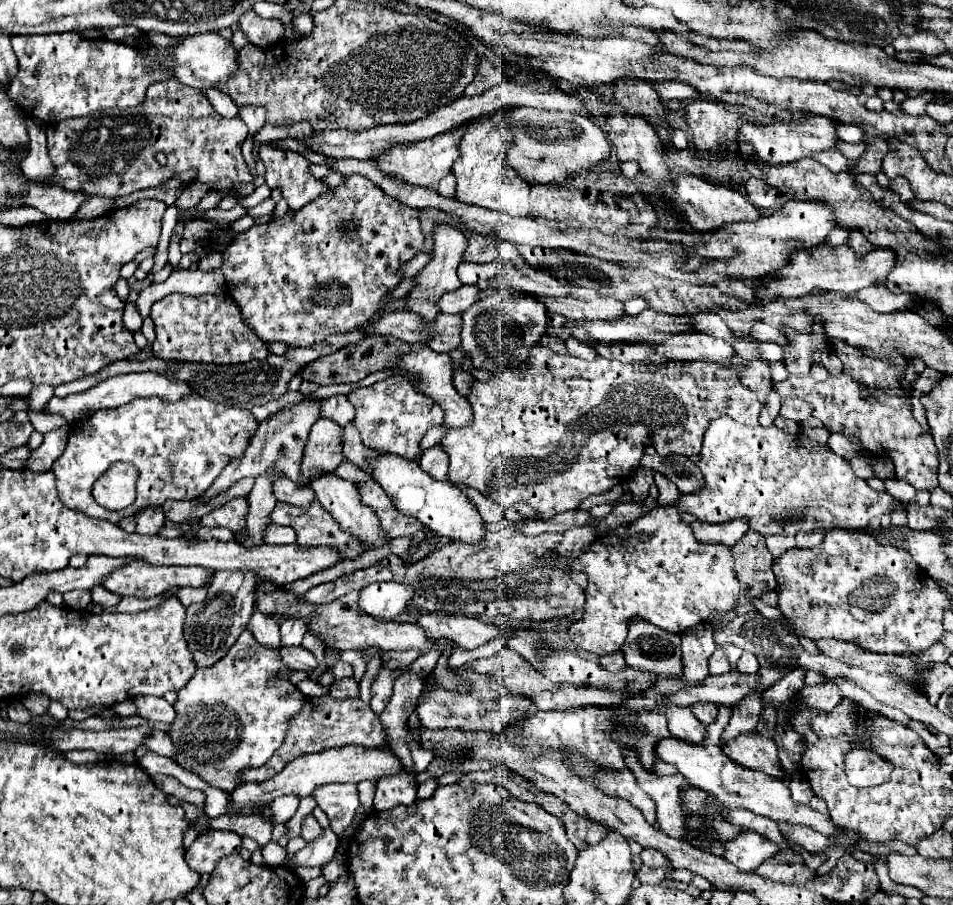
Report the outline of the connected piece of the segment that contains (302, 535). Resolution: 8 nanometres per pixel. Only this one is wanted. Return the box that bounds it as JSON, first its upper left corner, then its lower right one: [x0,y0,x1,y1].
[272,499,366,557]

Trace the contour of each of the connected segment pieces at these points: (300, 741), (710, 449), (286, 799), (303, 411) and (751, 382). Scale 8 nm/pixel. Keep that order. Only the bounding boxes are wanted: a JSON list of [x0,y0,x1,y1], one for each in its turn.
[[240,695,386,783],[674,415,900,537],[272,795,298,823],[202,401,320,501],[740,361,770,389]]

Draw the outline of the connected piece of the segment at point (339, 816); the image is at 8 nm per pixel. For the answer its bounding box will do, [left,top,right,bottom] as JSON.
[312,785,360,835]

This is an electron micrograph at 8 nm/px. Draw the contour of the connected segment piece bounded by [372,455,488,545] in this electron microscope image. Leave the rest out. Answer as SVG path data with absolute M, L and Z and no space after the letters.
M384 455L372 463L372 477L388 493L396 509L410 517L416 517L430 533L448 537L450 541L460 541L466 545L480 545L488 533L478 507L466 497L466 493L448 481L436 481L426 471L420 469L416 461L408 461L398 455Z

